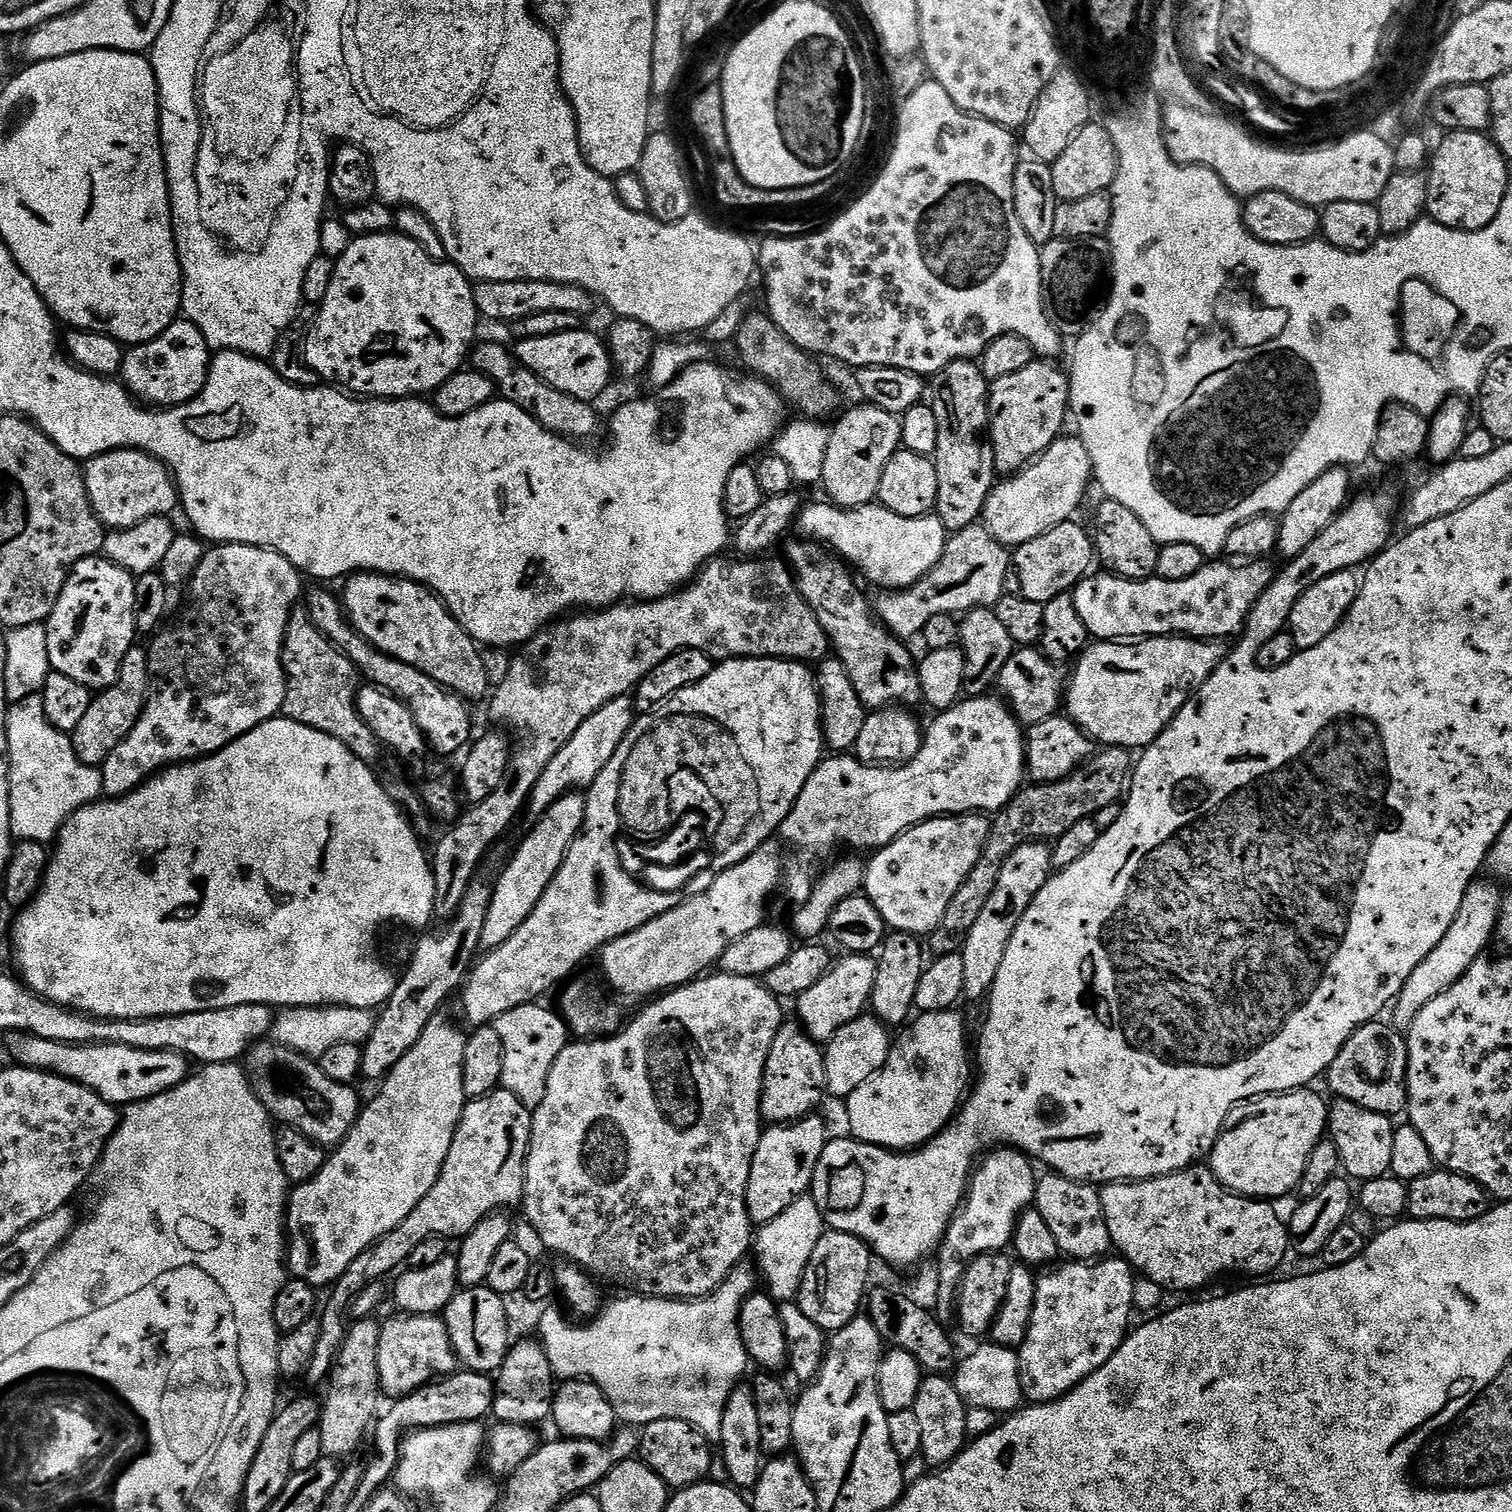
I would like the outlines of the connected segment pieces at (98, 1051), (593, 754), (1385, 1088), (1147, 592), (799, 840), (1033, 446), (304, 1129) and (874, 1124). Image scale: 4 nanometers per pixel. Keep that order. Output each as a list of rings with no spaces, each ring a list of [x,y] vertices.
[[[27,1034],[13,1035],[11,1040],[12,1056],[16,1059],[13,1061],[19,1067],[65,1076],[67,1080],[97,1092],[113,1106],[136,1104],[140,1100],[166,1094],[166,1090],[177,1088],[190,1075],[188,1057],[174,1050],[134,1050],[134,1046],[117,1044],[63,1044]]]
[[[631,695],[619,696],[614,698],[614,702],[606,702],[578,730],[574,730],[574,738],[550,758],[550,766],[542,770],[542,778],[534,782],[534,790],[528,795],[526,812],[532,815],[532,818],[538,818],[558,802],[558,798],[569,795],[573,790],[587,790],[592,787],[592,783],[606,770],[606,762],[614,758],[614,750],[626,738],[626,734],[632,729],[634,723],[634,700]]]
[[[1373,1022],[1364,1024],[1338,1050],[1338,1058],[1330,1062],[1326,1073],[1328,1088],[1333,1097],[1350,1102],[1358,1102],[1358,1106],[1366,1106],[1366,1110],[1374,1110],[1383,1116],[1399,1117],[1408,1107],[1408,1041],[1403,1031],[1397,1030],[1391,1023]]]
[[[1256,558],[1251,562],[1228,562],[1232,564],[1216,563],[1220,562],[1205,563],[1204,568],[1198,570],[1198,574],[1193,574],[1182,582],[1159,578],[1127,580],[1111,574],[1089,574],[1071,591],[1074,607],[1078,609],[1078,618],[1082,618],[1089,637],[1100,642],[1128,642],[1133,638],[1154,636],[1190,636],[1194,640],[1220,642],[1225,639],[1223,636],[1235,637],[1243,629],[1254,602],[1258,602],[1260,595],[1272,585],[1274,568],[1271,568],[1269,561],[1264,558]]]
[[[976,694],[933,717],[932,725],[929,728],[927,725],[924,732],[924,745],[918,754],[899,766],[864,764],[852,754],[832,754],[821,759],[820,765],[809,774],[806,786],[802,786],[796,805],[780,824],[779,839],[797,848],[808,860],[831,861],[837,855],[836,848],[879,850],[926,820],[953,814],[1001,812],[1026,784],[1026,732],[1011,708],[999,695]]]
[[[1044,358],[1033,359],[1026,370],[991,381],[988,393],[988,434],[994,450],[997,473],[1007,478],[1021,472],[1027,464],[1059,440],[1065,431],[1064,419],[1070,416],[1069,373],[1055,368]]]
[[[272,1038],[252,1045],[246,1053],[247,1060],[246,1071],[248,1079],[252,1081],[252,1090],[262,1106],[266,1106],[273,1121],[297,1128],[314,1142],[325,1146],[341,1144],[346,1134],[350,1134],[362,1107],[362,1099],[353,1085],[326,1078],[313,1057],[303,1056],[284,1044],[277,1044]]]
[[[949,1010],[919,1013],[901,1032],[888,1051],[884,1067],[866,1078],[846,1098],[846,1104],[849,1133],[855,1139],[907,1152],[947,1128],[969,1091],[968,1028],[960,1010]]]

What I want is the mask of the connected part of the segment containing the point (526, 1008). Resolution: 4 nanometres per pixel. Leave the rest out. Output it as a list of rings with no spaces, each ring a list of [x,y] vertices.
[[[543,1003],[523,1004],[514,1010],[506,1010],[494,1021],[498,1035],[502,1037],[504,1058],[502,1060],[503,1091],[514,1094],[524,1105],[536,1109],[546,1098],[546,1078],[550,1078],[550,1070],[562,1054],[562,1050],[570,1043],[570,1033],[563,1016],[559,1011],[543,1008]]]

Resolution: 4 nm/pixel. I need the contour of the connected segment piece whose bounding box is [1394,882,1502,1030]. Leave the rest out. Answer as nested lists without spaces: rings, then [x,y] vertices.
[[[1474,882],[1468,887],[1462,898],[1462,906],[1458,910],[1454,922],[1450,922],[1450,930],[1446,930],[1442,942],[1438,942],[1438,946],[1434,946],[1434,950],[1430,950],[1430,954],[1426,954],[1426,958],[1422,962],[1418,962],[1414,974],[1410,974],[1410,978],[1406,978],[1406,986],[1402,986],[1402,990],[1394,1001],[1394,1009],[1396,1008],[1394,1024],[1397,1029],[1409,1028],[1414,1022],[1414,1018],[1418,1018],[1422,1006],[1434,1002],[1434,998],[1438,998],[1438,994],[1450,990],[1450,986],[1454,986],[1454,982],[1458,982],[1458,978],[1462,978],[1462,974],[1466,974],[1466,970],[1470,970],[1470,966],[1475,960],[1485,955],[1487,948],[1484,947],[1490,942],[1493,943],[1496,924],[1500,920],[1502,892],[1492,884],[1480,883]]]

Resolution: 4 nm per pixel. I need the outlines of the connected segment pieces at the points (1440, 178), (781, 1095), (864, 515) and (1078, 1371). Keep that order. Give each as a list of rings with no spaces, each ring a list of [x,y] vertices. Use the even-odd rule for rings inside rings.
[[[1449,131],[1440,145],[1435,145],[1427,169],[1427,215],[1447,228],[1459,228],[1462,232],[1477,232],[1498,214],[1502,198],[1510,186],[1509,161],[1504,159],[1500,148],[1491,135],[1482,132]]]
[[[799,1022],[781,1023],[778,1034],[774,1034],[774,1046],[770,1046],[770,1054],[766,1058],[764,1071],[764,1089],[760,1095],[760,1114],[769,1125],[790,1124],[794,1120],[803,1120],[817,1111],[816,1108],[826,1097],[826,1066],[824,1065],[824,1048],[808,1035],[803,1024]]]
[[[826,500],[821,501],[822,502],[818,504],[805,505],[801,509],[796,519],[797,531],[799,532],[800,530],[801,532],[799,533],[805,539],[819,542],[821,545],[830,548],[834,547],[833,545],[836,542],[837,549],[835,548],[835,551],[839,553],[865,581],[868,579],[872,584],[881,584],[879,586],[881,589],[903,590],[914,586],[920,580],[924,579],[927,572],[934,570],[938,558],[942,558],[946,533],[942,522],[934,514],[919,516],[918,518],[902,518],[890,510],[881,508],[879,503],[876,502],[863,504],[861,508],[845,508],[838,511],[835,504]]]
[[[1101,1258],[1095,1262],[1064,1262],[1068,1264],[1064,1264],[1061,1268],[1053,1267],[1051,1270],[1053,1272],[1048,1272],[1045,1276],[1041,1275],[1039,1279],[1036,1281],[1036,1297],[1034,1298],[1034,1314],[1030,1320],[1030,1330],[1028,1331],[1028,1337],[1026,1338],[1026,1342],[1018,1349],[1019,1358],[1020,1358],[1020,1378],[1021,1378],[1021,1390],[1023,1392],[1023,1399],[1025,1401],[1031,1402],[1032,1404],[1048,1404],[1051,1400],[1060,1400],[1066,1393],[1073,1392],[1077,1386],[1079,1386],[1086,1378],[1090,1378],[1093,1376],[1096,1371],[1099,1370],[1102,1366],[1106,1366],[1106,1362],[1110,1362],[1110,1358],[1119,1350],[1122,1345],[1124,1345],[1124,1337],[1128,1335],[1130,1331],[1130,1325],[1128,1323],[1131,1322],[1132,1316],[1134,1317],[1134,1309],[1132,1306],[1132,1299],[1134,1298],[1134,1286],[1136,1285],[1137,1277],[1134,1275],[1134,1269],[1131,1264],[1128,1263],[1127,1260],[1123,1258],[1115,1258],[1116,1260],[1112,1260],[1113,1258]]]

